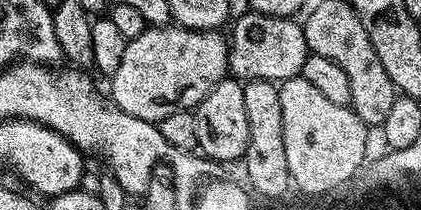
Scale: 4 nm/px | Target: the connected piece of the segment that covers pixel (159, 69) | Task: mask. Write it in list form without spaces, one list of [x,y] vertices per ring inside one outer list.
[[[175,24],[160,27],[147,27],[134,41],[126,44],[123,60],[119,63],[119,71],[111,78],[113,85],[112,104],[118,105],[127,115],[135,115],[135,119],[143,119],[160,123],[167,115],[175,115],[175,111],[196,110],[197,104],[205,98],[229,73],[229,42],[217,31],[195,31],[182,29]]]

